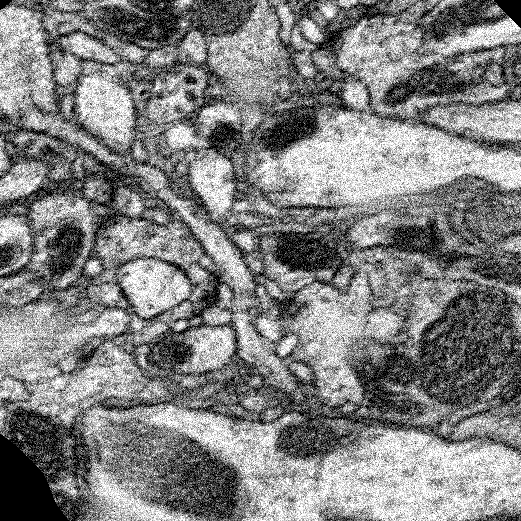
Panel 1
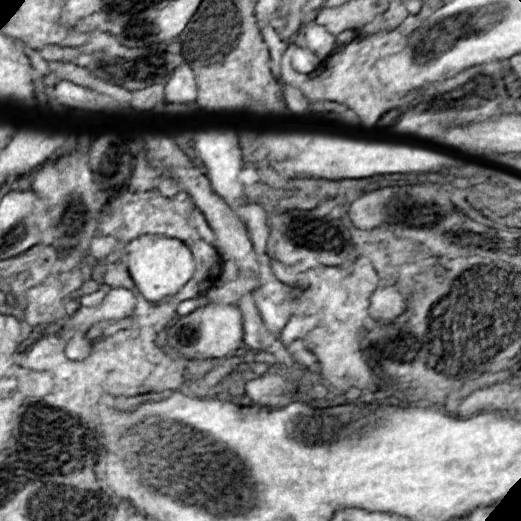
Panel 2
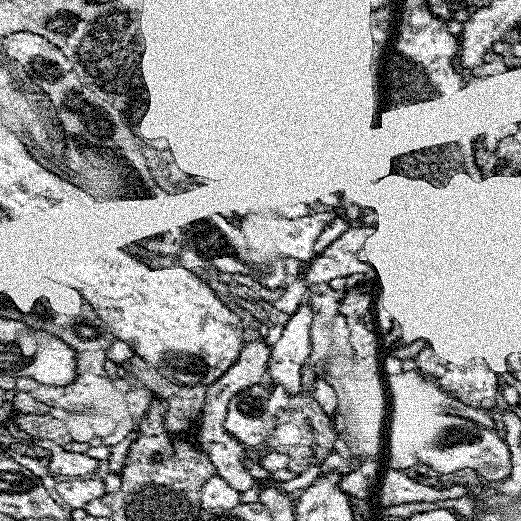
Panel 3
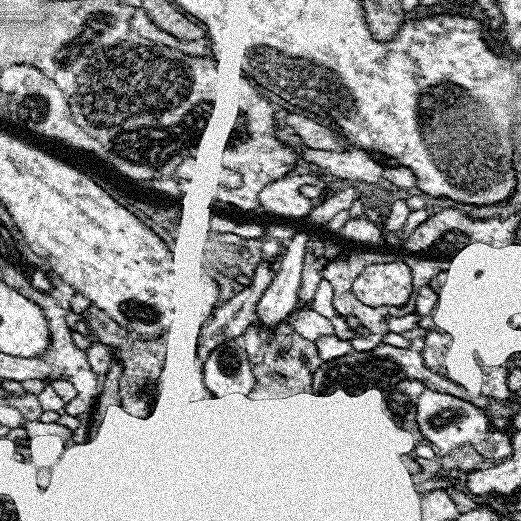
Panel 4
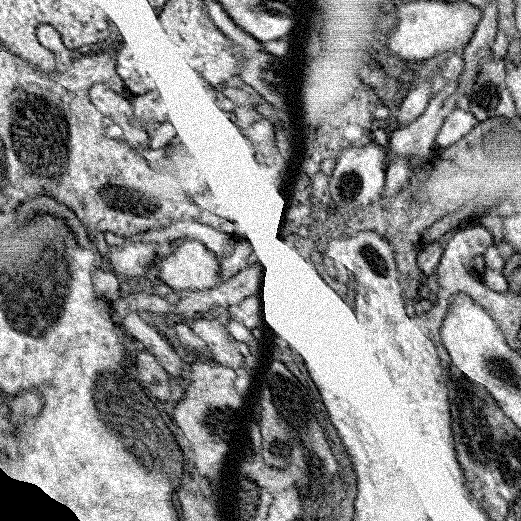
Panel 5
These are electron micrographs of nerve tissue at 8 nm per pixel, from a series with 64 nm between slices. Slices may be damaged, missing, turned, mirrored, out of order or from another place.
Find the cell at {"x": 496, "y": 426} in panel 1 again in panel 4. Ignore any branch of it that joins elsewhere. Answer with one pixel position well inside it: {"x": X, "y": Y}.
{"x": 155, "y": 4}

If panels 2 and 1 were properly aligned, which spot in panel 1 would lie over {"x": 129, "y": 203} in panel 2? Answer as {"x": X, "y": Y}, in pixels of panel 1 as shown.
{"x": 125, "y": 229}

